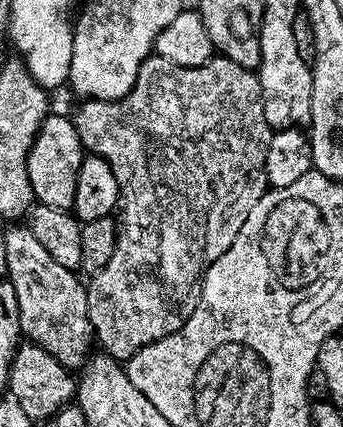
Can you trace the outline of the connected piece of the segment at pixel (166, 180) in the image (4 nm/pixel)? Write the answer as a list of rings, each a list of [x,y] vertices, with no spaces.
[[[152,53],[141,65],[141,69],[137,73],[137,81],[133,81],[133,89],[128,95],[113,100],[89,99],[80,104],[75,115],[73,114],[77,137],[81,141],[84,152],[99,156],[113,169],[119,186],[121,212],[123,211],[123,219],[121,218],[121,222],[118,224],[116,248],[113,249],[109,263],[99,272],[92,274],[86,284],[89,321],[98,346],[100,343],[103,346],[100,348],[114,359],[126,361],[132,355],[136,355],[145,345],[153,345],[157,341],[177,333],[177,329],[181,329],[185,325],[185,321],[189,321],[199,300],[197,292],[201,286],[205,264],[209,257],[216,254],[217,248],[220,246],[219,239],[223,239],[224,244],[232,243],[237,237],[241,225],[245,225],[253,205],[257,205],[257,201],[261,201],[263,194],[269,190],[265,173],[265,153],[269,149],[273,128],[269,125],[269,121],[265,121],[263,94],[258,74],[254,70],[222,57],[212,57],[208,63],[200,67],[178,67]]]

